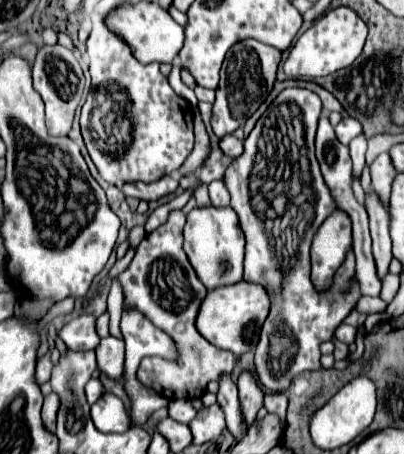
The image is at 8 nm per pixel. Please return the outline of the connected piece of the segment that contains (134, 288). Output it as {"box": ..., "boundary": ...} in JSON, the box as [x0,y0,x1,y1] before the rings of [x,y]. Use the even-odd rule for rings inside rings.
{"box":[116,211,236,399],"boundary":[[[172,211],[164,225],[146,235],[146,239],[138,245],[132,263],[116,277],[122,285],[124,305],[136,307],[156,327],[164,329],[176,341],[176,359],[170,361],[164,357],[144,357],[136,371],[136,377],[140,383],[144,383],[144,387],[154,389],[166,399],[202,397],[206,383],[216,381],[222,373],[230,373],[236,363],[236,357],[230,351],[214,347],[200,335],[200,331],[196,331],[196,311],[200,309],[208,289],[200,283],[184,253],[184,223],[186,215],[182,211]]]}

